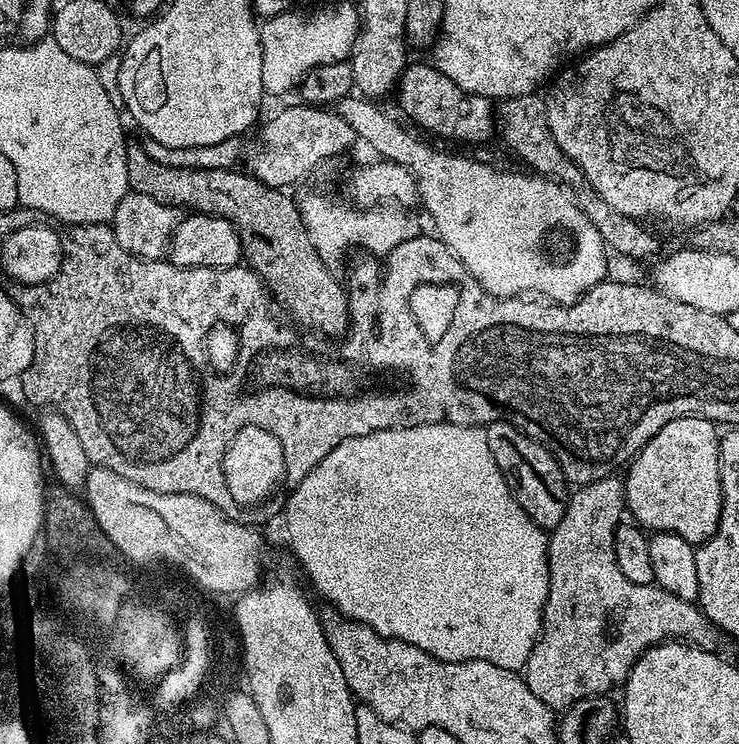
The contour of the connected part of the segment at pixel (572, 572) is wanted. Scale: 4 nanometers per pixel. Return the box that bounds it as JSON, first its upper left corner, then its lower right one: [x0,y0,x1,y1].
[522,475,722,710]

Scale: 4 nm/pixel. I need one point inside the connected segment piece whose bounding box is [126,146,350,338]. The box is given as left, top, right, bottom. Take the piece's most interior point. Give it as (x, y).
(276, 245)

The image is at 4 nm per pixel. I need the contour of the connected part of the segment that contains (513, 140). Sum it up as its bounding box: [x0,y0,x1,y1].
[494,95,585,189]

